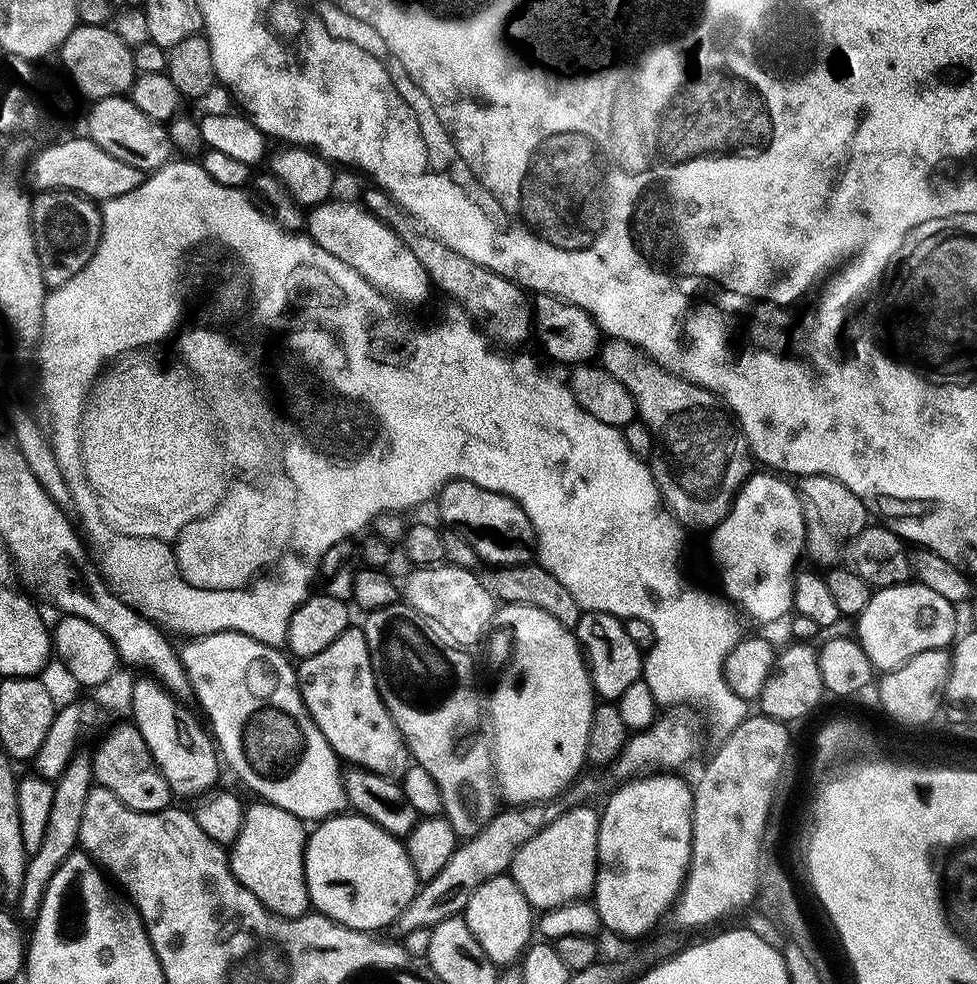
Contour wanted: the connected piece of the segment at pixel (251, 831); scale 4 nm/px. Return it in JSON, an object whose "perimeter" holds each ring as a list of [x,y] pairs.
{"perimeter":[[[265,802],[255,803],[249,803],[245,807],[242,828],[238,830],[236,840],[230,846],[232,873],[236,881],[242,886],[246,886],[246,890],[250,890],[250,894],[254,894],[254,898],[258,898],[258,902],[262,902],[262,906],[266,906],[273,914],[286,918],[298,918],[305,915],[310,908],[306,874],[304,873],[305,821],[276,805]]]}

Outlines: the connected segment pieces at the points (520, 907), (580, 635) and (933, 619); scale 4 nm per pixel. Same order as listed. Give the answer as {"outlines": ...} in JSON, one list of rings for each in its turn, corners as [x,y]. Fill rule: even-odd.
{"outlines":[[[[511,875],[495,876],[474,894],[470,894],[470,902],[462,913],[466,926],[470,926],[470,934],[478,940],[478,946],[486,952],[489,959],[497,966],[512,966],[521,959],[534,936],[534,909],[532,903],[518,890]],[[533,915],[533,916],[532,916]],[[514,963],[514,964],[512,964]]],[[[581,611],[580,620],[574,625],[576,640],[580,643],[580,650],[584,653],[584,663],[588,670],[588,677],[592,680],[592,690],[608,702],[614,702],[629,686],[634,686],[636,680],[641,679],[645,661],[642,659],[642,649],[634,646],[630,634],[626,634],[624,620],[618,616],[611,616],[605,612]]],[[[919,582],[877,587],[870,602],[866,602],[866,610],[855,617],[854,636],[859,640],[866,658],[870,658],[873,669],[897,668],[914,654],[922,654],[922,650],[947,649],[958,635],[956,612],[957,609],[946,602],[946,598],[934,594],[934,590],[926,590],[926,586]]]]}

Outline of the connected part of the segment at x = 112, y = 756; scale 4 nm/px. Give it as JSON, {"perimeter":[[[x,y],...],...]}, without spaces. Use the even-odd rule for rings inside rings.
{"perimeter":[[[131,722],[118,724],[110,729],[91,755],[93,781],[101,788],[108,789],[130,809],[142,813],[157,812],[171,807],[172,791],[156,768],[149,748]]]}

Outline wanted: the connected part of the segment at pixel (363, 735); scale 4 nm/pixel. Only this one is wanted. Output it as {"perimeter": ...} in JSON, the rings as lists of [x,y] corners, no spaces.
{"perimeter":[[[349,626],[342,634],[338,634],[338,638],[334,638],[334,642],[330,642],[330,646],[326,646],[326,650],[299,661],[296,668],[296,685],[308,716],[345,765],[365,768],[383,776],[403,777],[405,770],[410,767],[408,747],[404,745],[404,736],[398,726],[394,726],[376,688],[363,627]]]}

